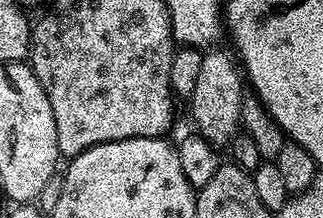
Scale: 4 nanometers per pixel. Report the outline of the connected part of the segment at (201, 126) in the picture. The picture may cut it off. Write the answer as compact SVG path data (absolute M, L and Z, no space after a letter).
M211 51L203 54L197 82L188 98L188 104L195 125L193 128L197 134L213 147L223 149L227 148L240 133L244 81L234 59L232 61L222 51Z

